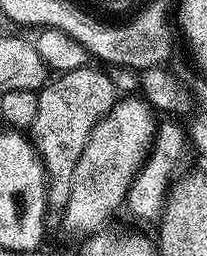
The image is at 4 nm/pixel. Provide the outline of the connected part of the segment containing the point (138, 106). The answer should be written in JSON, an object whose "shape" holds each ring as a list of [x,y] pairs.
{"shape":[[[137,97],[117,101],[115,107],[96,124],[86,150],[74,166],[70,199],[62,213],[64,230],[70,237],[86,238],[100,231],[116,210],[123,207],[127,192],[153,145],[154,118],[151,105]]]}

